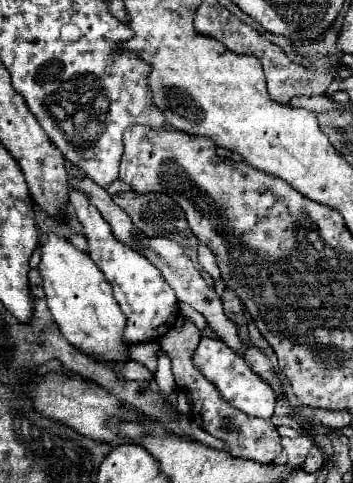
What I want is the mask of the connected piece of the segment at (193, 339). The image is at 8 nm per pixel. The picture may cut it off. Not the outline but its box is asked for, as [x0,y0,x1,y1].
[160,320,282,464]

